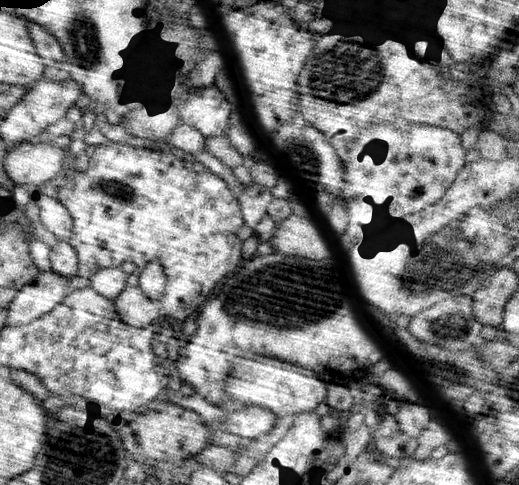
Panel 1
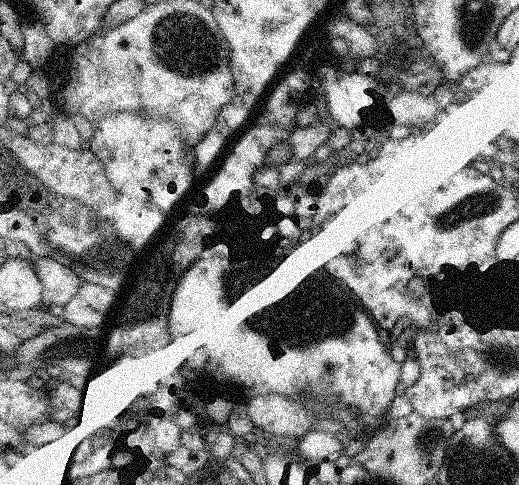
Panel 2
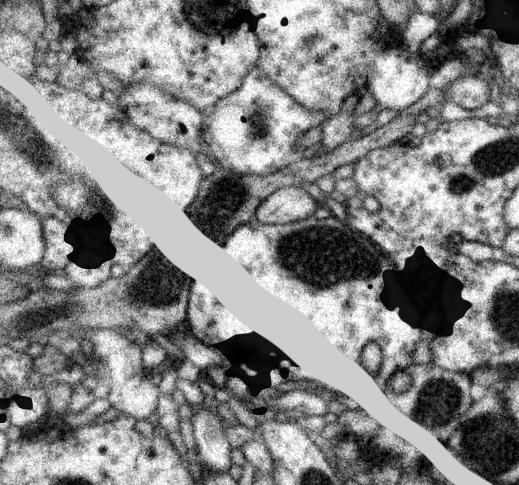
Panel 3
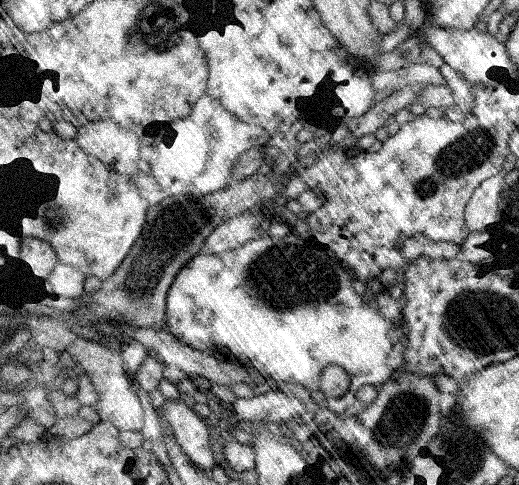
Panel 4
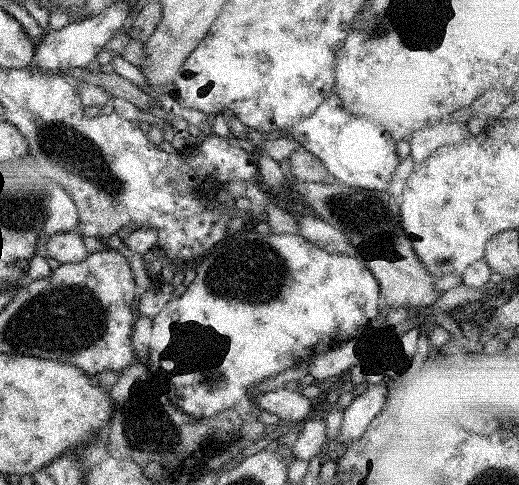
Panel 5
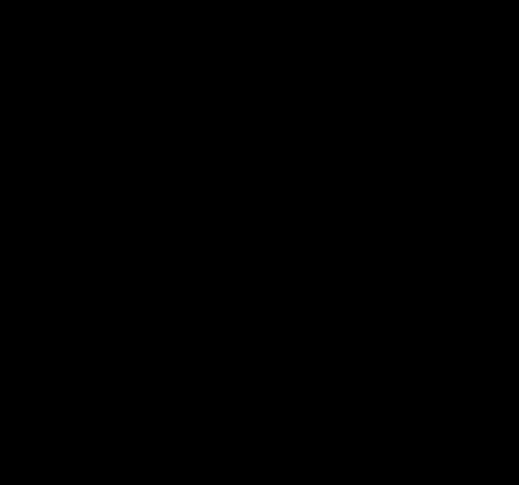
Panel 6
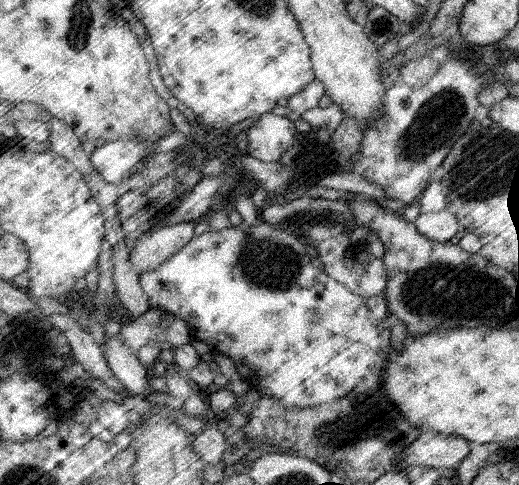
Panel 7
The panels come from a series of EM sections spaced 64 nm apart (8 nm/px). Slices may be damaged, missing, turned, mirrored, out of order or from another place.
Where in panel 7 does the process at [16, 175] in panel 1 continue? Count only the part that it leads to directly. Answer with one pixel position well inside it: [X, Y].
[511, 114]

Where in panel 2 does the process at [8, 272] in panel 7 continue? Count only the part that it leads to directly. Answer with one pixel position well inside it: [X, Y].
[62, 283]

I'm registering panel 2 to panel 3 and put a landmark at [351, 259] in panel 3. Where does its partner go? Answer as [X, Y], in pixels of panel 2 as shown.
[327, 312]

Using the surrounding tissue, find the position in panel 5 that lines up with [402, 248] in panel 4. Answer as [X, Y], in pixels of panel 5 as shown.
[141, 246]

